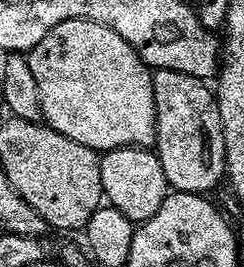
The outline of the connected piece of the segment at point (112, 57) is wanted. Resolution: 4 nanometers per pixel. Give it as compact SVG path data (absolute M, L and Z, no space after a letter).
M88 19L62 21L36 47L28 50L32 76L36 79L36 91L40 93L40 107L45 124L51 125L60 135L84 143L95 151L123 149L129 145L150 147L157 142L156 103L152 70L140 59L140 55L112 27L104 27Z

